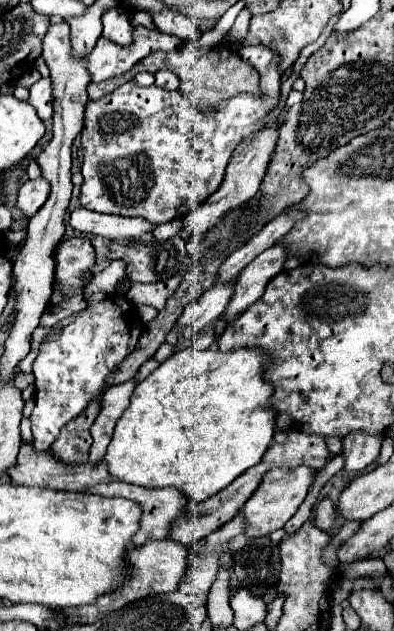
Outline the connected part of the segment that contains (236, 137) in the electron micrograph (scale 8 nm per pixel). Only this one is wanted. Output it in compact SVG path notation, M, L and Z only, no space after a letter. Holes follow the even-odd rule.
M252 45L240 49L238 54L246 56L247 62L260 73L260 95L250 95L250 93L240 93L232 99L222 101L212 109L210 113L200 111L194 107L194 103L182 95L182 91L168 91L156 85L150 87L140 87L132 81L132 91L130 83L120 85L112 93L100 97L96 103L88 101L84 109L84 129L82 129L82 189L80 189L80 207L96 211L96 213L110 213L110 215L122 215L122 217L142 217L154 225L162 225L174 219L184 217L206 201L224 181L224 171L226 165L234 153L234 149L246 141L252 139L258 131L264 127L278 125L282 117L268 119L270 113L278 105L280 97L280 79L282 73L278 71L280 65L280 55L266 47L266 45ZM140 155L146 155L148 161L140 161Z

